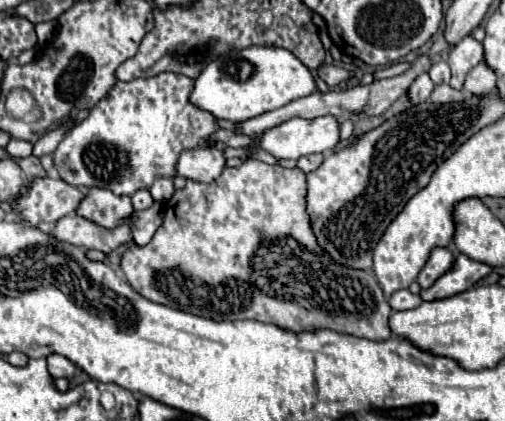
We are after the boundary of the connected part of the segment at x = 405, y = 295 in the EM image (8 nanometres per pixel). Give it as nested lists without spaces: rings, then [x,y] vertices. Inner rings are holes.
[[[402,289],[402,291],[396,291],[388,303],[394,311],[402,311],[402,309],[416,309],[422,303],[422,299],[420,295],[412,295],[408,289]]]

